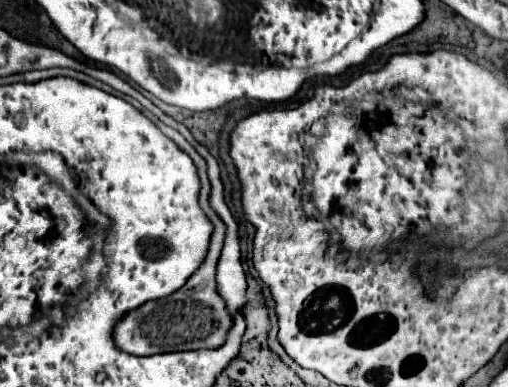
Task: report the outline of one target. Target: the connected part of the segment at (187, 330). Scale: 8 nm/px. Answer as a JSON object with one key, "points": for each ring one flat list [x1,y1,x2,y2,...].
{"points":[[155,119,155,125,159,127,159,131,163,135,167,135,171,141,175,141,175,145,185,151,195,167,197,167,197,175,201,181,201,189,199,189,199,205,203,207,203,213,209,215,207,219,213,221,213,233,209,239,209,249,207,255,201,263,201,267,187,279,187,283,177,289,175,293,161,297,161,299,153,299,147,301,143,305,139,305,137,309,127,311,113,327,113,343,117,349,131,353,131,355,155,355,155,353,171,353,171,351,195,351,195,349,203,349,203,347,219,347,225,341,227,331,231,329,231,315,225,309,225,301,217,295,215,291,215,265,217,259,221,255,221,247,223,247,223,237,225,237,225,225,223,221,213,215,207,197,209,197,209,181,207,181,207,173,205,173,205,161,203,157,183,139,183,135,167,125,163,125,159,119]]}

